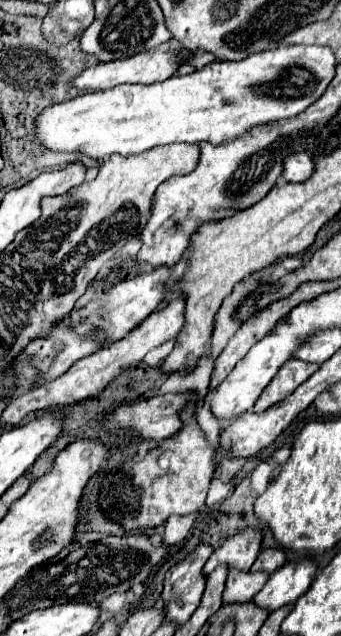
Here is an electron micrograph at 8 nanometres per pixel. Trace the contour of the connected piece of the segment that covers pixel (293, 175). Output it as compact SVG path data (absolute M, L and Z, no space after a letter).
M298 151L294 155L288 155L288 159L284 159L282 179L290 183L302 183L312 175L312 171L314 171L314 163L310 155L306 151Z

